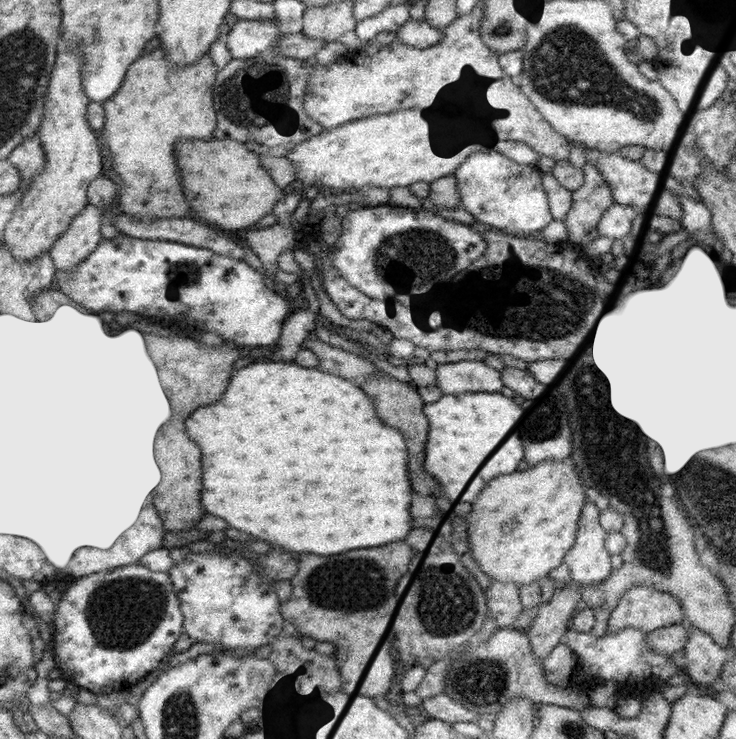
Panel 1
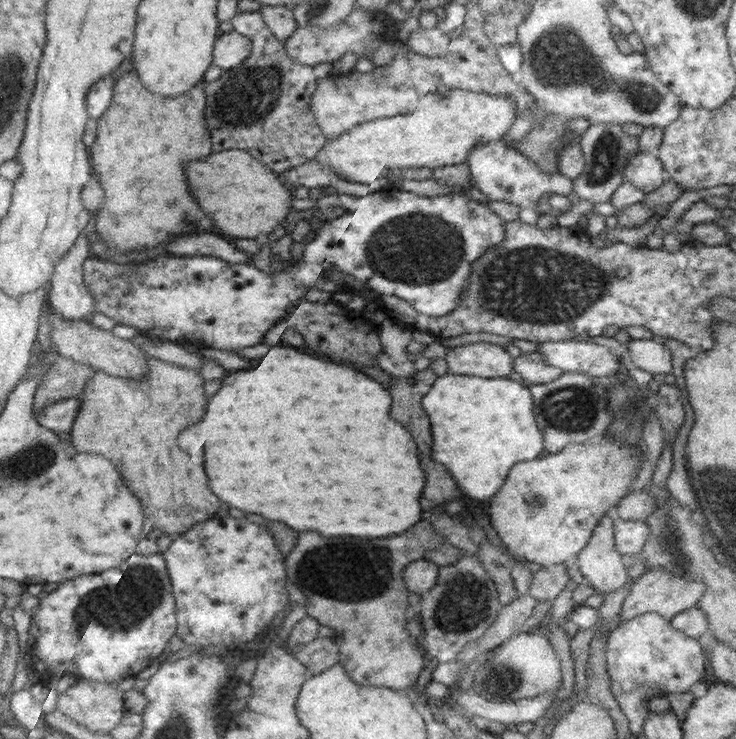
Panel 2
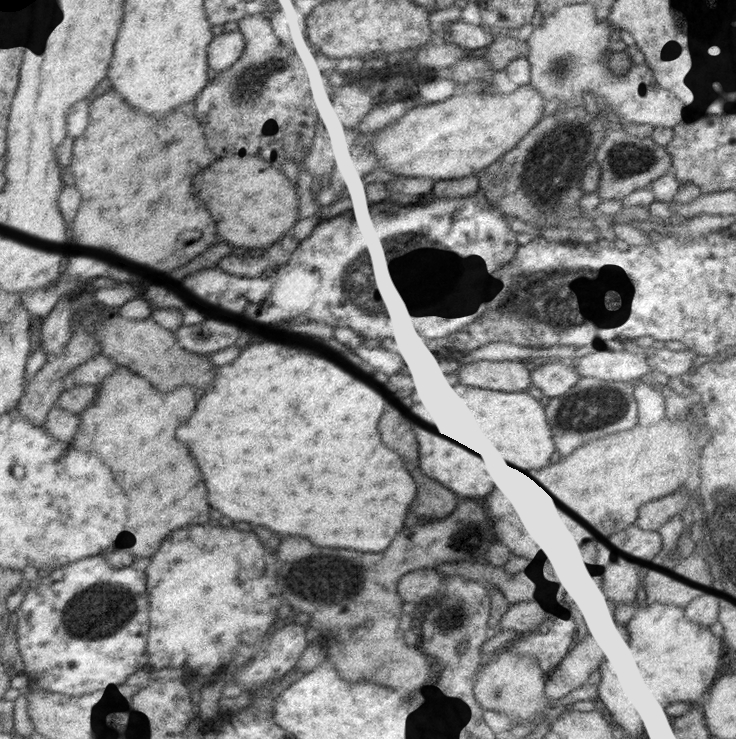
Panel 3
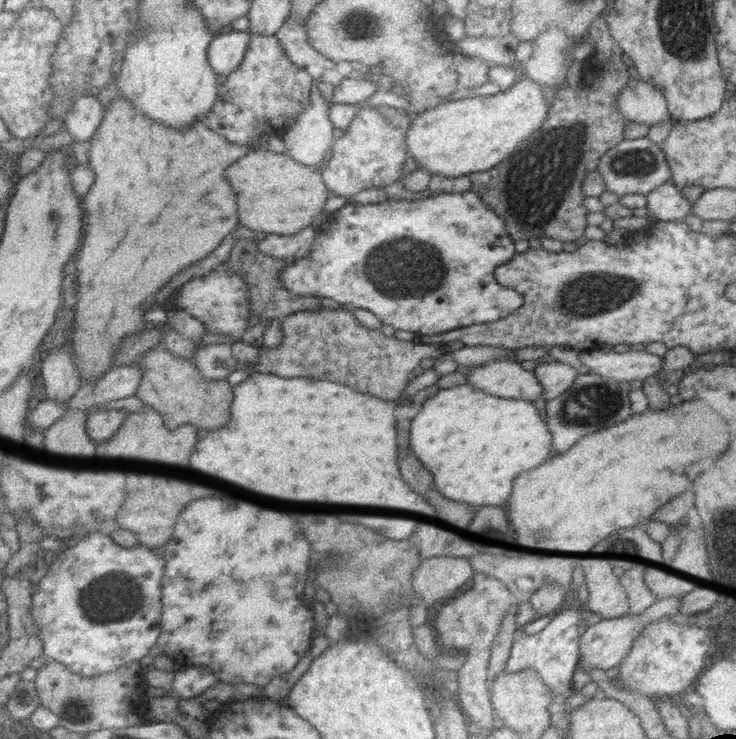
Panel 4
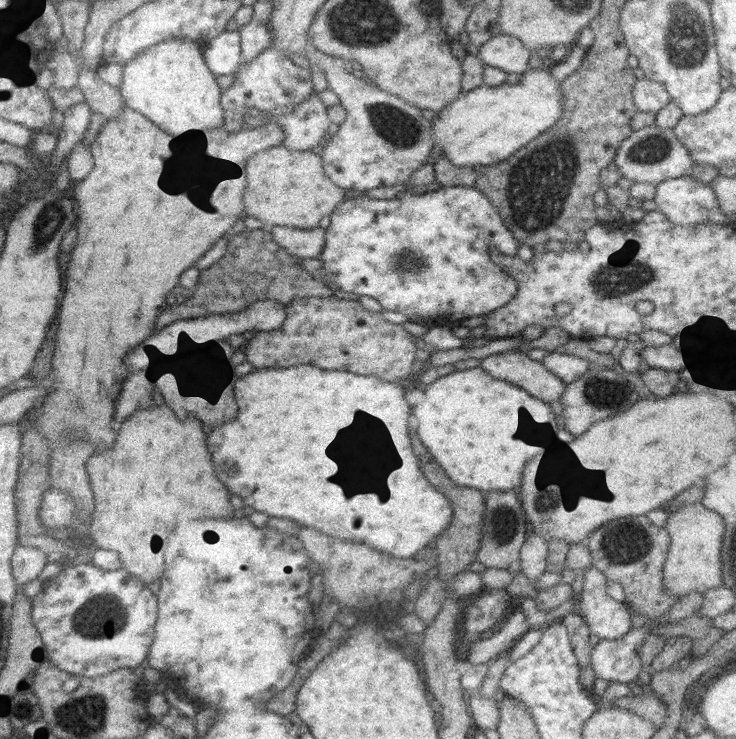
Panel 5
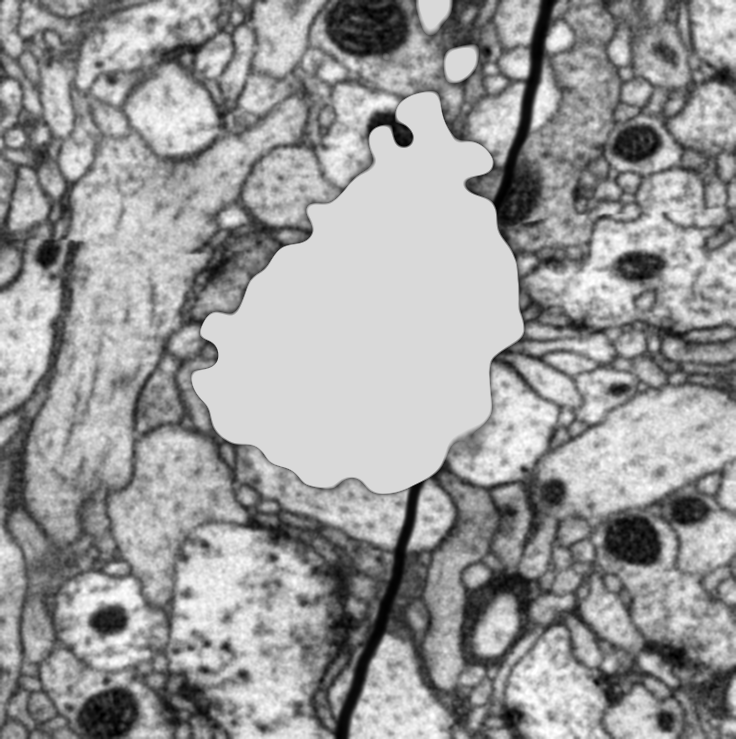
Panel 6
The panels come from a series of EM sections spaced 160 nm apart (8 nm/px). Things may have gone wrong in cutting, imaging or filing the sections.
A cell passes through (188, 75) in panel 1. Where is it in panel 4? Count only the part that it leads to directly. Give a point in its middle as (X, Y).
(159, 202)

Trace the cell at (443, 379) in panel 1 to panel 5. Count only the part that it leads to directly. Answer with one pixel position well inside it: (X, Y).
(515, 367)

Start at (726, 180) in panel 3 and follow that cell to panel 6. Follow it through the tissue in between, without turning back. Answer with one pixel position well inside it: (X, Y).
(716, 122)

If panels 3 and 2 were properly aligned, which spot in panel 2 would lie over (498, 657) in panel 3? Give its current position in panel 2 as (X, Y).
(507, 652)

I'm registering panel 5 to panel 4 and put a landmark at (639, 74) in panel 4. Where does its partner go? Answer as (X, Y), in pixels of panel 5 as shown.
(640, 69)

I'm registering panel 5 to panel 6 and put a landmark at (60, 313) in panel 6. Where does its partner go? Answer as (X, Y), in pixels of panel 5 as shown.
(47, 313)

